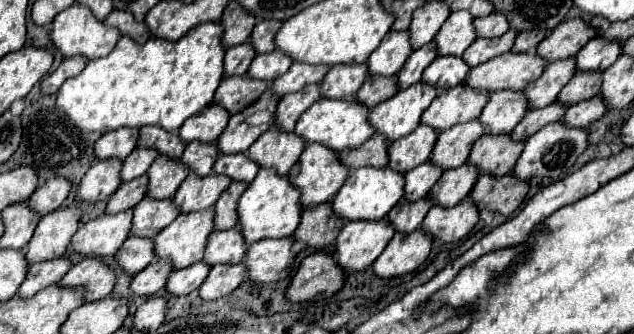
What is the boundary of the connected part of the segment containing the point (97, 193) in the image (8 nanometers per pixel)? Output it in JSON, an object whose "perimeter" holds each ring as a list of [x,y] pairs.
{"perimeter":[[[103,159],[95,163],[79,183],[77,199],[95,203],[111,197],[121,185],[121,165],[123,161],[119,159]]]}

